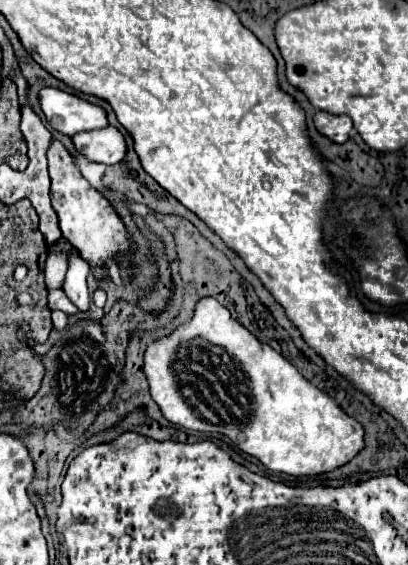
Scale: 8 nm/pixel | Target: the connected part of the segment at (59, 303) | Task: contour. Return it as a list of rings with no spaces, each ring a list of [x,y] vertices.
[[[52,289],[48,293],[48,303],[50,303],[52,309],[60,309],[60,311],[64,311],[68,315],[74,315],[78,311],[76,305],[72,305],[72,301],[66,297],[66,293],[62,289]]]

